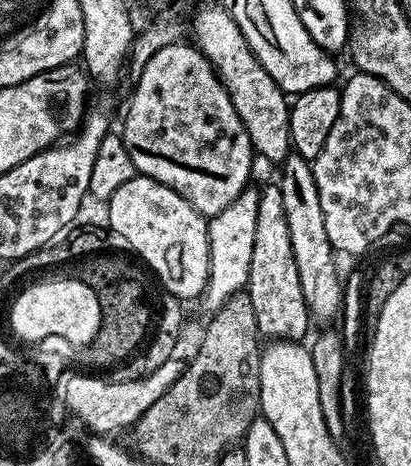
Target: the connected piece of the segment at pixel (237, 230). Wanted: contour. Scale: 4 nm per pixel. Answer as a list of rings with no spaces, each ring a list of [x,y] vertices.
[[[249,185],[233,201],[233,205],[225,205],[221,213],[210,216],[207,224],[209,237],[209,277],[207,287],[201,296],[201,303],[214,313],[229,301],[229,297],[240,294],[246,288],[249,269],[253,261],[253,237],[257,234],[257,205],[260,188]]]

